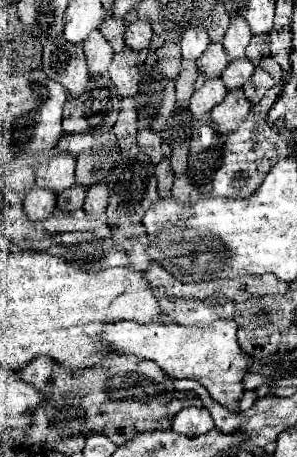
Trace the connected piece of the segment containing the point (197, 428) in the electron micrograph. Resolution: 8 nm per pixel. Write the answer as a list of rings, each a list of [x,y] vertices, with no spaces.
[[[185,407],[173,417],[173,431],[187,437],[199,437],[209,433],[213,427],[213,417],[207,407]]]

